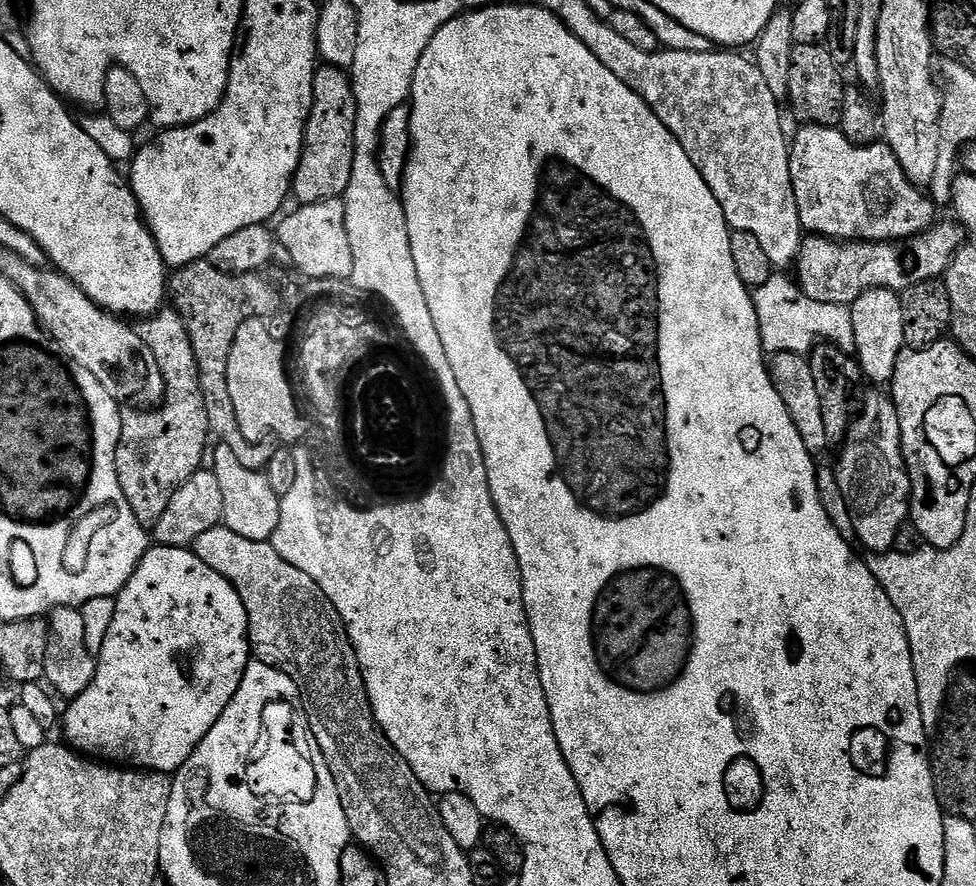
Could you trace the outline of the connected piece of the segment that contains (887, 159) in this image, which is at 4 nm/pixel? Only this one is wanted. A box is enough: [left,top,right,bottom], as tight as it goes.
[790,124,937,242]

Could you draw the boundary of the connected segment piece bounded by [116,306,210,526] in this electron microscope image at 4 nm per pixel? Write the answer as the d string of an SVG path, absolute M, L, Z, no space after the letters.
M168 306L147 317L139 325L140 340L148 349L148 355L158 362L158 370L164 379L162 399L164 405L157 412L121 411L122 434L116 451L116 469L118 482L122 486L122 494L126 494L126 502L130 502L130 510L134 510L134 518L145 526L154 526L166 514L166 506L170 506L170 498L182 487L193 474L201 471L206 453L209 451L210 429L206 418L206 402L200 385L198 362L194 358L194 346L190 344L190 334L182 322L175 307Z

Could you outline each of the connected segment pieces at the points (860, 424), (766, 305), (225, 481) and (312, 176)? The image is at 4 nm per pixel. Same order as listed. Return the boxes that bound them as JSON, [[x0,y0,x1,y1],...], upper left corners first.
[[834,390,912,554],[752,274,855,353],[210,443,280,542],[291,67,358,205]]

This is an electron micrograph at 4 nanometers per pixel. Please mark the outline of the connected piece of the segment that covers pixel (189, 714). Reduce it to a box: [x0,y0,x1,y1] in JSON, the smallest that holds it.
[62,546,250,774]

